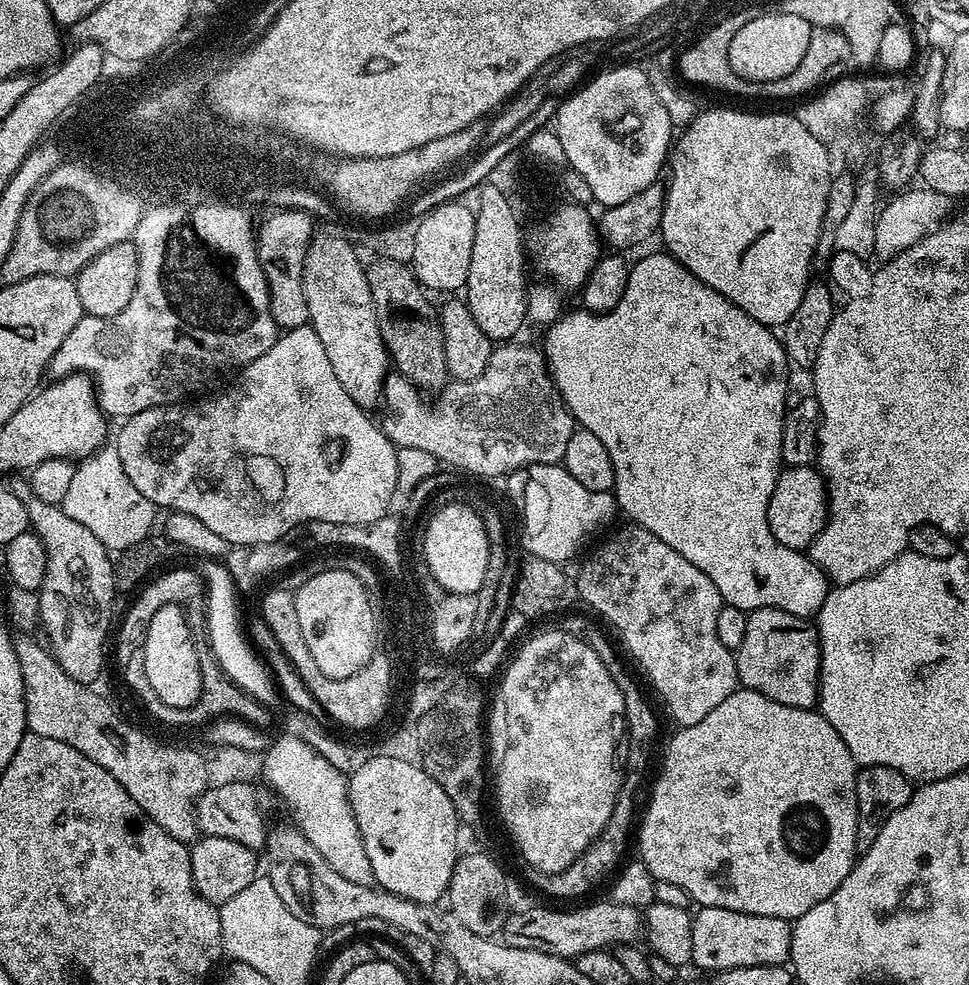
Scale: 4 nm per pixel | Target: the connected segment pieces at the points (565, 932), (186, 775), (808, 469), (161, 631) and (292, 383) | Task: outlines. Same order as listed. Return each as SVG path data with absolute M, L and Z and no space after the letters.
M611 898L600 900L597 904L583 904L576 906L581 906L581 908L576 908L573 912L559 912L556 908L524 908L521 912L513 911L502 921L502 928L504 928L503 943L518 950L534 950L551 956L575 958L590 950L611 949L617 944L636 944L645 935L645 917L642 915L641 909L620 905Z
M16 634L12 638L14 654L18 656L18 670L22 670L27 731L42 734L42 738L66 742L66 746L74 746L78 754L86 754L90 762L102 766L106 774L114 774L122 790L126 790L126 794L130 794L130 798L134 798L140 809L154 822L158 822L162 830L179 840L195 841L198 836L195 803L210 786L210 770L203 755L199 751L196 753L192 748L171 748L168 744L159 744L158 741L151 740L146 733L124 724L123 718L108 705L106 697L99 696L94 690L95 687L75 681L60 668L53 653L43 643L40 645L38 641L31 639L34 638L28 634Z
M788 466L774 482L768 503L770 534L790 550L806 550L828 522L828 495L823 476L812 466Z
M166 605L154 615L146 630L142 655L146 678L150 678L152 695L160 704L171 708L189 708L198 702L202 686L202 656L196 653L192 641L193 625L181 605Z
M307 323L297 328L287 329L283 334L277 335L274 346L262 354L262 358L254 358L245 368L239 369L236 381L225 392L212 396L209 400L200 400L197 404L192 402L177 402L166 404L162 408L142 410L142 414L134 414L123 421L120 433L116 436L114 447L118 458L122 458L122 466L126 470L126 478L150 498L150 502L157 509L168 512L181 512L198 518L198 522L206 522L218 538L228 541L229 545L243 545L256 543L274 543L283 541L290 530L294 530L307 520L318 522L334 522L335 524L372 524L382 518L388 511L388 503L392 496L397 495L396 479L398 478L398 458L396 445L388 441L383 427L371 420L365 409L359 408L342 390L342 382L334 375L330 367L330 358L326 358L326 349L322 347L322 338Z

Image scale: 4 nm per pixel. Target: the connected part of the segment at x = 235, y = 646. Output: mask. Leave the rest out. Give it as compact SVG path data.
M208 562L202 568L202 575L207 583L206 629L212 639L211 655L220 664L221 670L235 682L242 691L248 692L255 700L265 706L272 706L276 700L276 688L268 677L266 669L260 665L260 660L248 649L244 636L240 633L240 620L236 617L236 598L238 591L232 582L230 573L220 562Z

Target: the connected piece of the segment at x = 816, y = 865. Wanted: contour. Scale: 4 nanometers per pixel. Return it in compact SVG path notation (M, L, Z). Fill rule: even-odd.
M740 686L725 698L719 706L714 706L702 722L694 722L694 726L686 726L676 730L668 749L664 752L664 765L660 768L660 777L652 788L652 797L648 800L648 809L644 812L644 821L639 821L640 852L639 859L650 870L650 874L662 882L674 882L674 886L682 886L686 890L689 901L700 908L721 908L722 910L738 910L742 914L758 914L766 918L782 918L794 922L810 906L818 906L850 874L856 865L856 835L858 834L859 810L856 801L856 773L858 765L850 754L846 742L830 726L830 722L819 710L811 708L795 708L782 706L782 702L774 702L766 698L766 694L758 694L754 690Z

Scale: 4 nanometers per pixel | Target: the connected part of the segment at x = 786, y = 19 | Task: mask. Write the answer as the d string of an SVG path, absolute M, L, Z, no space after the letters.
M762 14L761 17L755 18L754 21L743 26L742 30L731 39L728 51L730 70L738 78L750 82L774 82L774 78L786 78L786 74L790 74L790 70L796 69L800 59L806 55L806 45L810 42L812 30L812 24L806 22L806 18L798 18L798 14Z

